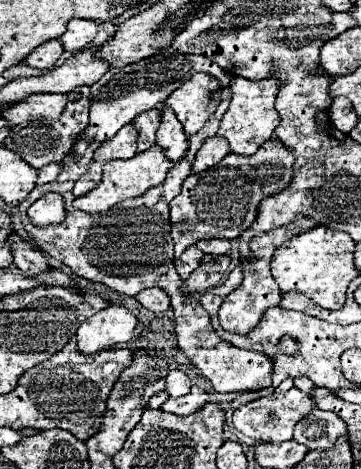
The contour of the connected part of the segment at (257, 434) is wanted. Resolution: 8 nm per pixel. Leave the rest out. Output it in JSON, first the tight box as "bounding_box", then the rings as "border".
{"bounding_box":[232,389,316,443],"border":[[[290,389],[288,393],[272,393],[268,397],[262,397],[262,399],[256,399],[252,403],[246,403],[242,407],[238,407],[234,411],[234,417],[232,417],[232,423],[238,431],[242,431],[244,435],[248,435],[250,439],[254,441],[272,441],[272,443],[282,443],[282,441],[290,441],[292,439],[292,431],[294,431],[294,425],[308,413],[316,409],[312,399],[302,393],[300,389]]]}

